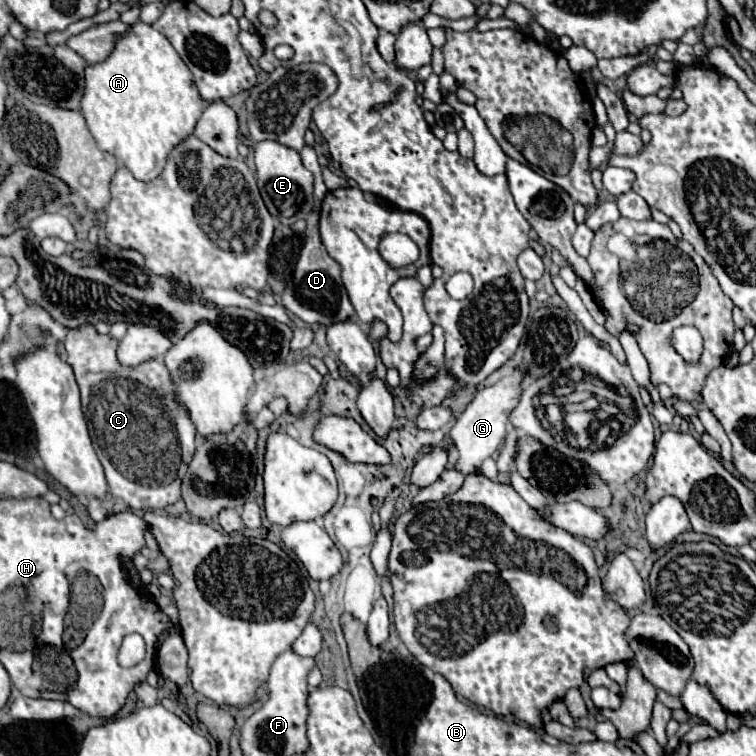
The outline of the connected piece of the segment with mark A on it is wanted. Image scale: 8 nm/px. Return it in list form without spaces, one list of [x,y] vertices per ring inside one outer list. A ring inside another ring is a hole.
[[[145,21],[129,25],[101,63],[85,67],[81,113],[87,127],[97,145],[113,153],[141,181],[155,179],[163,171],[173,143],[193,133],[205,105],[179,53],[165,35]]]

